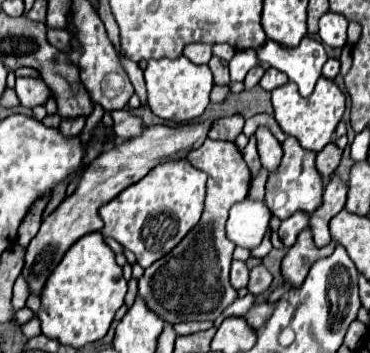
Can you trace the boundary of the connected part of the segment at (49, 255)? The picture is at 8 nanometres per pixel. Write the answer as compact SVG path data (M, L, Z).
M209 118L205 122L193 122L193 124L185 124L185 126L177 126L177 128L169 128L169 126L151 126L145 132L141 132L139 136L135 136L133 140L125 140L115 148L109 148L105 152L101 152L81 174L79 186L77 190L67 196L41 224L37 236L31 240L31 244L27 246L27 254L25 254L25 268L23 268L23 276L29 282L29 288L33 294L39 294L45 286L45 280L49 278L49 274L53 272L53 268L61 262L61 258L65 256L65 252L85 234L89 232L97 232L103 228L103 220L99 218L99 208L107 202L113 200L119 192L123 192L123 188L129 188L131 184L135 184L137 180L141 180L143 176L147 176L147 172L163 162L171 162L171 160L183 160L191 150L199 148L205 138L207 132L211 130L215 118Z

